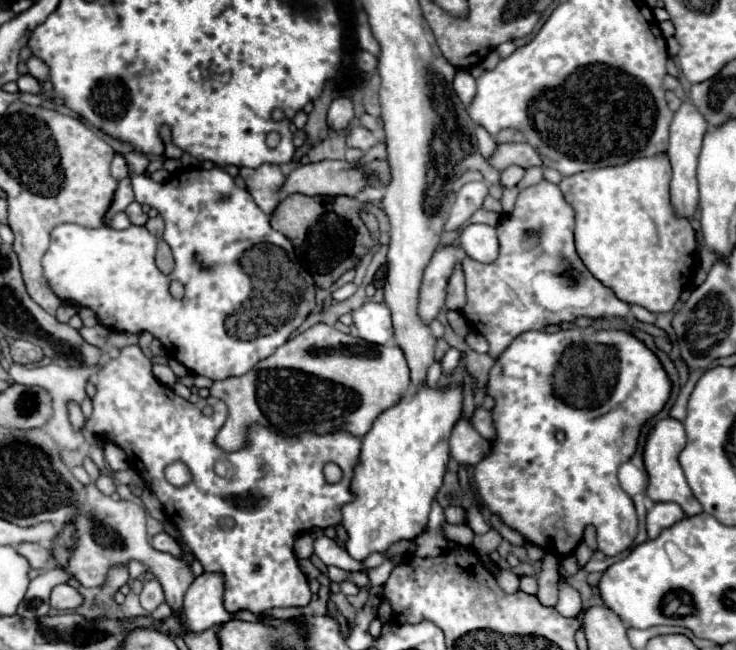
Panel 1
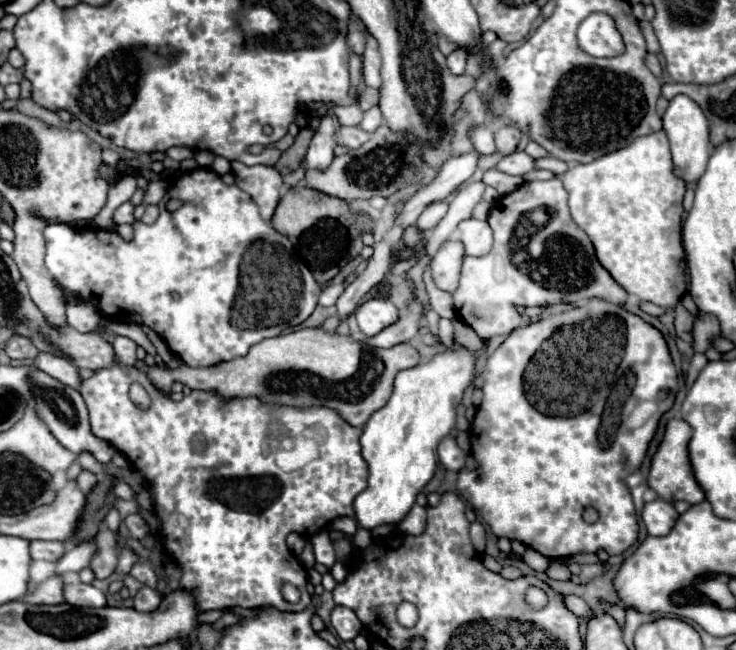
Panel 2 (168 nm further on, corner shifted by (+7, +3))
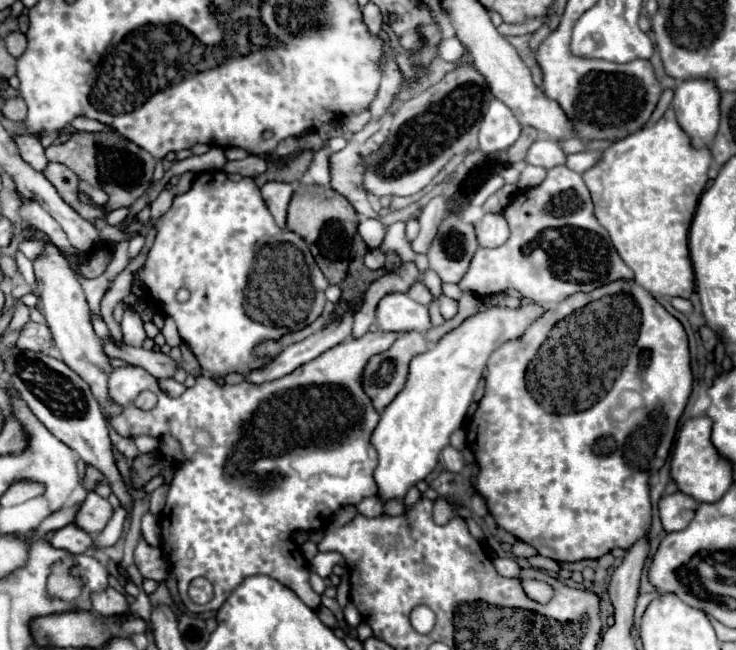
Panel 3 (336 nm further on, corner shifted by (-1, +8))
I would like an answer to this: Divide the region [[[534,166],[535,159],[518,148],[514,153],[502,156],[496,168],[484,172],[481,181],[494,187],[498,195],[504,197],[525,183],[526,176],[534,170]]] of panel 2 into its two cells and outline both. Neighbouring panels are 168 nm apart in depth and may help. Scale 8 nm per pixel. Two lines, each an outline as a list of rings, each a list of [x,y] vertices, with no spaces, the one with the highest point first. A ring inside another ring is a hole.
[[[518,148],[514,153],[502,156],[497,163],[495,170],[513,176],[528,176],[534,170],[535,159],[528,156],[522,148]]]
[[[495,168],[484,172],[483,177],[481,178],[481,181],[483,181],[485,185],[492,188],[494,187],[501,197],[518,189],[526,180],[526,177],[507,175],[506,173],[495,170]]]

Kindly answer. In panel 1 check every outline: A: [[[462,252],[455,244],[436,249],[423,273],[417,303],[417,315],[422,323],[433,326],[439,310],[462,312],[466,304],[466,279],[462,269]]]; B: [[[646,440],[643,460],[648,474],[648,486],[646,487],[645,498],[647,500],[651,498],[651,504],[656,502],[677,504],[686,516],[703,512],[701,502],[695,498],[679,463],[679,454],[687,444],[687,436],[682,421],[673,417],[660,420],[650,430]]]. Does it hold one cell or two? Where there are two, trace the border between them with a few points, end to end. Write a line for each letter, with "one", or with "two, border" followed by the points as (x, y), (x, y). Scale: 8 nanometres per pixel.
A: two, border (460, 260), (453, 265), (447, 280), (444, 300), (445, 309)
B: one

